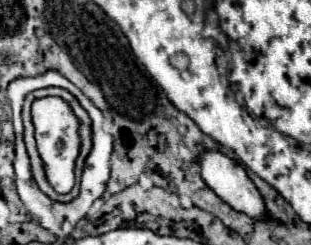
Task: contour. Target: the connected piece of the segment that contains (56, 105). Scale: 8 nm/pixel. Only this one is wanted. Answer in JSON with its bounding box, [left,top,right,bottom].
[32,98,80,194]

